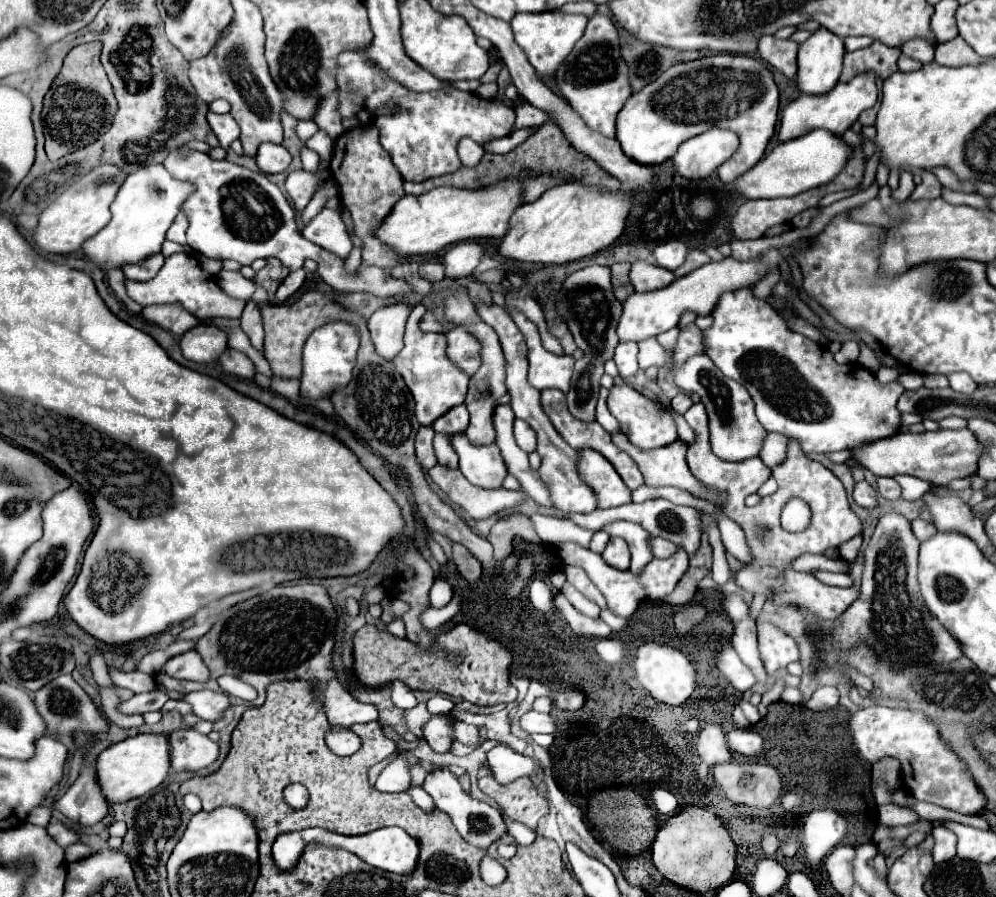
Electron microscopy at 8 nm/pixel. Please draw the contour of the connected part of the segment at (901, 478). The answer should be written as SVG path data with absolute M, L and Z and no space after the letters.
M896 475L894 477L898 481L898 485L902 487L902 499L906 501L916 501L920 499L926 491L930 491L930 483L926 483L924 479L912 477L912 475Z

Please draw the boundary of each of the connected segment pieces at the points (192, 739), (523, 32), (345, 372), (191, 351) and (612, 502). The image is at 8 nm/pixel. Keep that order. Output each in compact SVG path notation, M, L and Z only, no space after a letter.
M180 729L168 735L170 765L174 771L200 771L218 757L218 743L194 729Z
M550 11L550 13L518 13L510 21L510 27L514 31L516 43L522 47L530 65L536 69L536 75L542 81L546 81L556 79L558 67L566 61L566 55L570 55L576 41L582 37L586 23L588 23L586 15L566 15L560 11Z
M338 321L326 324L316 329L304 345L304 373L300 377L300 393L304 397L320 399L328 397L330 391L342 387L352 377L352 367L356 363L356 351L360 346L360 338L355 326Z
M198 325L182 335L182 355L196 363L210 363L226 349L226 335L214 325Z
M590 449L580 451L578 473L594 489L600 509L620 507L632 501L632 491L620 479L610 461L606 461L600 453Z

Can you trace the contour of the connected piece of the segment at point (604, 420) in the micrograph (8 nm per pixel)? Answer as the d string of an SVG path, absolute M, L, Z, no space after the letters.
M600 389L600 399L598 399L598 407L596 407L596 421L612 435L612 433L620 433L618 421L614 419L614 415L606 409L606 397L608 397L608 389Z

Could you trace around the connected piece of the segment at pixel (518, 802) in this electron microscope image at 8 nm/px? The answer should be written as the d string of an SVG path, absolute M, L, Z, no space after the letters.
M490 773L480 779L480 787L502 807L507 816L528 825L530 829L536 829L538 819L546 815L548 797L528 777L520 777L510 785L500 785Z

